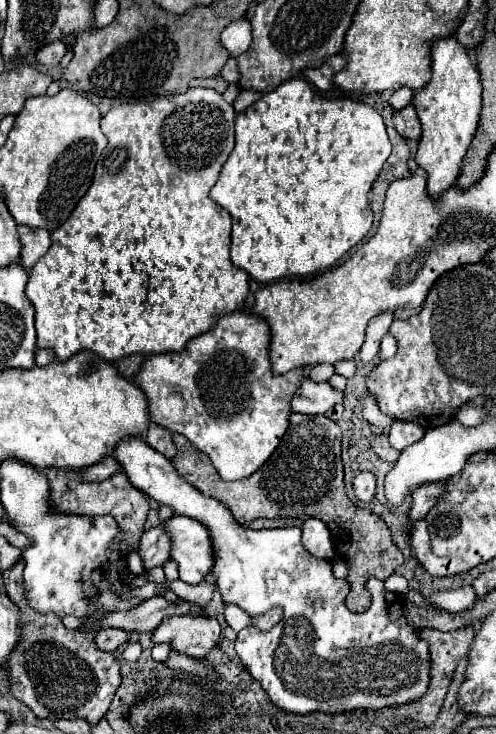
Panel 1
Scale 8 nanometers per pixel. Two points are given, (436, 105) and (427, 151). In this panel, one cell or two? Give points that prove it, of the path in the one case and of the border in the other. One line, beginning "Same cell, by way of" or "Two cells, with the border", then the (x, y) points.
Same cell, by way of (429, 121), (436, 145), (432, 151)

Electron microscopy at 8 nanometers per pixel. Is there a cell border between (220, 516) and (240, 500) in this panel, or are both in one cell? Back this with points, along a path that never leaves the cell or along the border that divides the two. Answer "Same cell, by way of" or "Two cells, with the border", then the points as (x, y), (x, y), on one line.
Two cells, with the border (172, 460), (177, 473), (185, 481), (191, 483), (201, 493), (214, 497), (217, 501), (224, 503), (233, 514), (233, 517), (244, 525)

